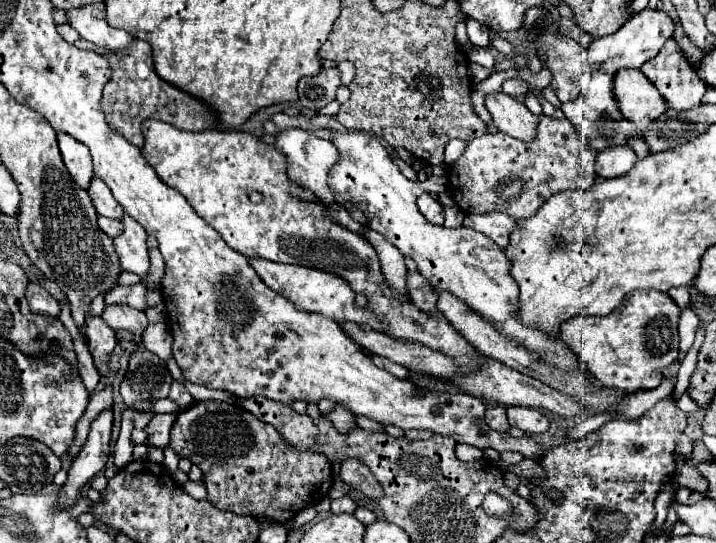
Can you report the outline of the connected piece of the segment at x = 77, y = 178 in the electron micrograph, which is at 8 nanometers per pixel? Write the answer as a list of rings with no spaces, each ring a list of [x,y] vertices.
[[[59,133],[59,149],[61,149],[65,167],[69,169],[73,181],[75,181],[79,187],[89,189],[91,177],[95,177],[89,149],[87,149],[83,143],[75,141],[73,137],[67,137],[65,133]]]

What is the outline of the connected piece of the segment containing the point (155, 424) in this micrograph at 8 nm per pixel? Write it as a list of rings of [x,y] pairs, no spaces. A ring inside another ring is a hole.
[[[169,413],[169,415],[153,415],[153,419],[149,421],[149,425],[145,427],[147,433],[147,445],[149,447],[167,447],[169,445],[169,431],[171,425],[175,421],[177,413]]]

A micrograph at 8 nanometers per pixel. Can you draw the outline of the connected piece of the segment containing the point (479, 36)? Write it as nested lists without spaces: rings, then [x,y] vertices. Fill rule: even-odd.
[[[467,19],[467,33],[473,45],[477,47],[487,47],[489,45],[489,27],[475,21],[475,19]]]

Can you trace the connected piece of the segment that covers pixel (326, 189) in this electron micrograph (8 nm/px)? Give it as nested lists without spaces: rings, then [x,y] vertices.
[[[285,129],[277,135],[275,147],[287,155],[289,179],[311,189],[323,203],[335,203],[335,195],[333,195],[331,187],[327,185],[331,165],[335,165],[339,161],[339,151],[335,149],[335,145],[319,139],[315,133],[307,133],[307,131],[301,131],[301,129]]]

